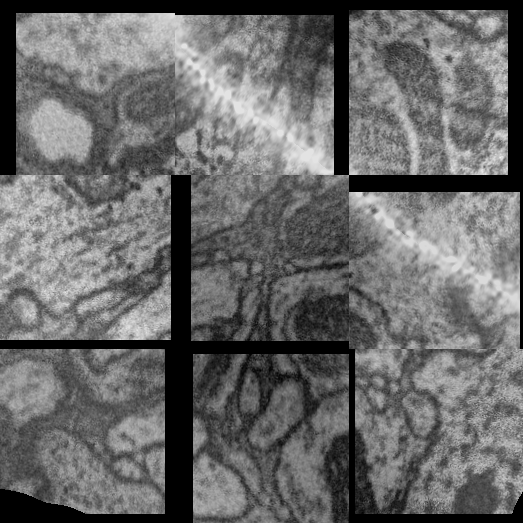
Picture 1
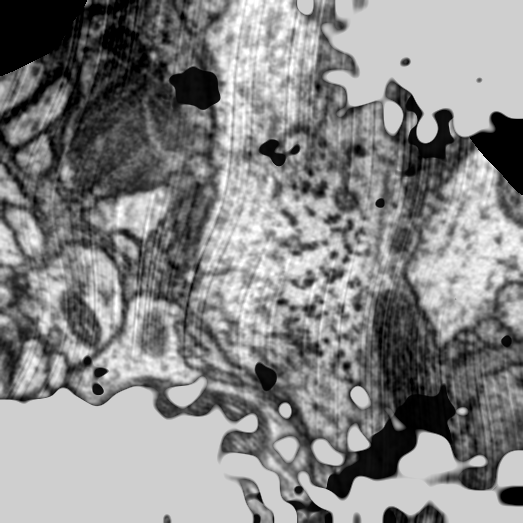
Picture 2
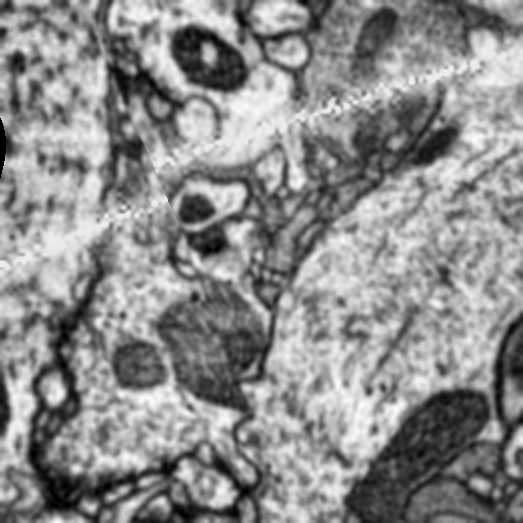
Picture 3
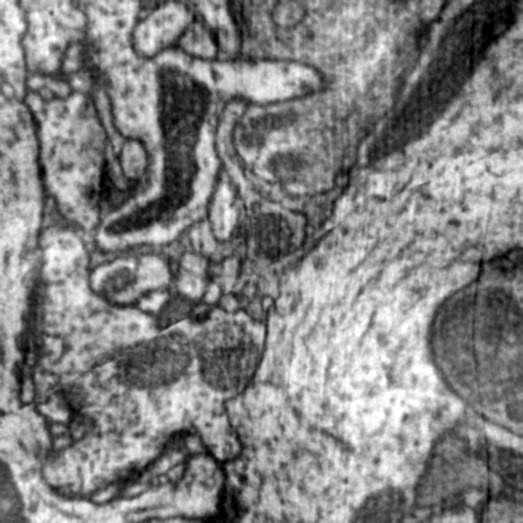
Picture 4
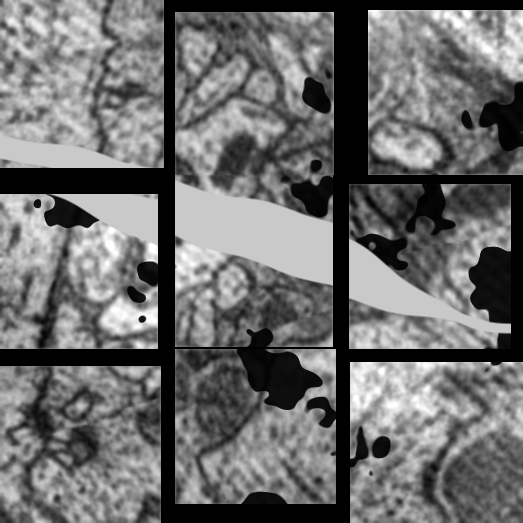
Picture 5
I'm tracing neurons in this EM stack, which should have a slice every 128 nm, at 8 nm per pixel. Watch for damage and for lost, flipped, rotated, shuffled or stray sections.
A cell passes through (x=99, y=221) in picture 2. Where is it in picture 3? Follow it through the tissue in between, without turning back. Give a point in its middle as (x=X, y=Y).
(x=296, y=178)

